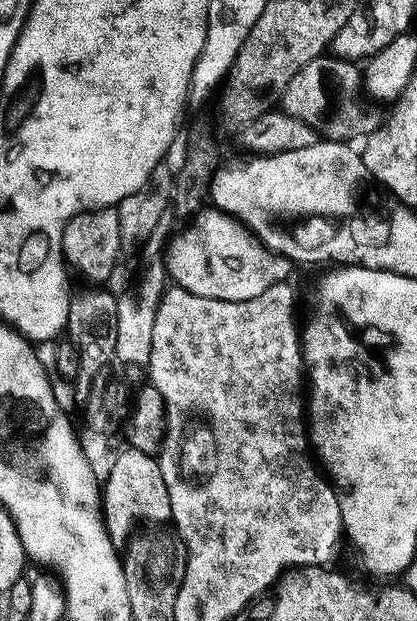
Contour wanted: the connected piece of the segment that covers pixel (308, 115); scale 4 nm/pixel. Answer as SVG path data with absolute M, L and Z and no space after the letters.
M320 56L295 72L279 95L279 106L295 120L306 122L317 136L330 142L346 142L368 136L381 125L382 115L365 114L361 107L363 74L358 63L347 58Z

